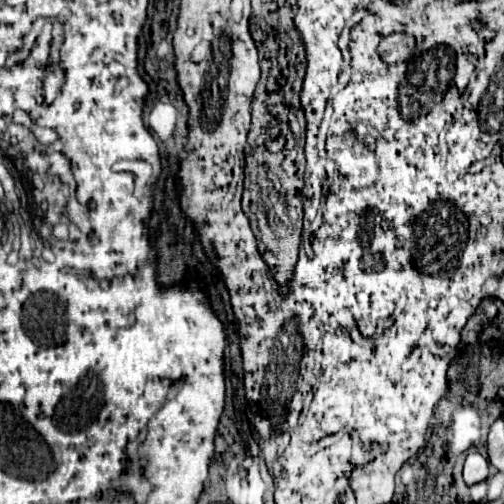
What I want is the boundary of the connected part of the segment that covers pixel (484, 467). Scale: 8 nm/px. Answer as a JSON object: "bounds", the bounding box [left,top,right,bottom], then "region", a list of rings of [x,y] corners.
{"bounds":[463,452,489,486],"region":[[[477,452],[467,454],[465,468],[463,468],[463,478],[465,478],[467,486],[483,482],[487,478],[487,474],[489,474],[489,462],[481,454],[477,454]]]}

